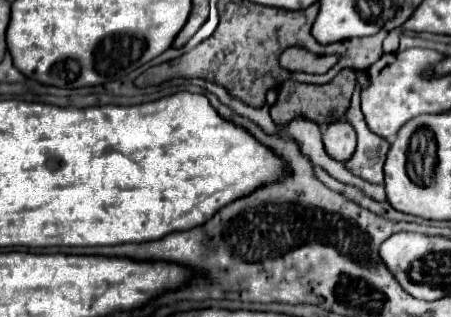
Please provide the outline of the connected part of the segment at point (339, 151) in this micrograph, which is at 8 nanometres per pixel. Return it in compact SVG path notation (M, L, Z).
M344 119L342 123L332 123L330 127L326 127L326 131L322 133L322 139L324 139L326 153L332 159L342 163L346 163L356 149L356 131Z

